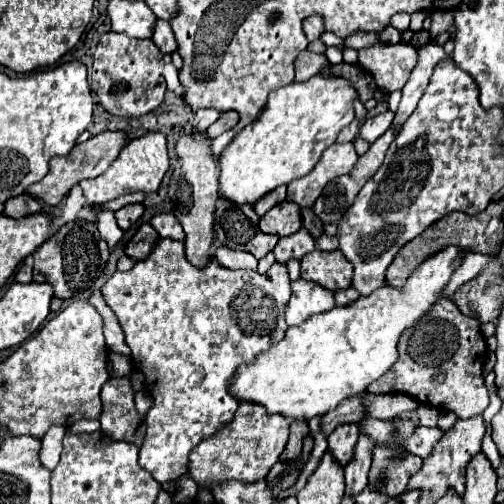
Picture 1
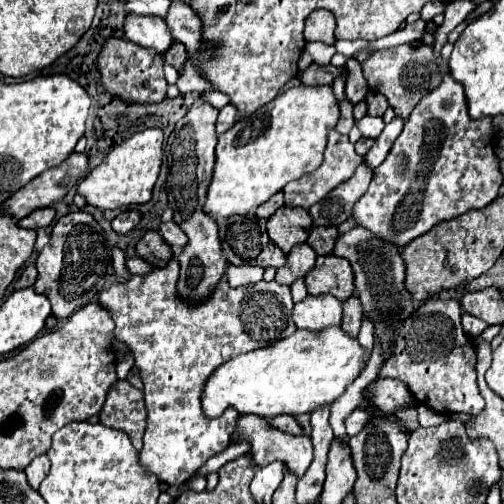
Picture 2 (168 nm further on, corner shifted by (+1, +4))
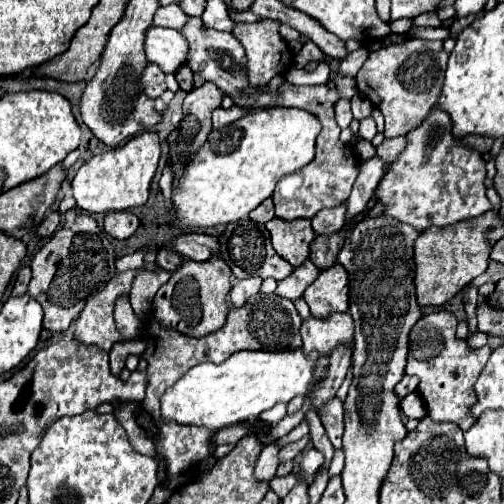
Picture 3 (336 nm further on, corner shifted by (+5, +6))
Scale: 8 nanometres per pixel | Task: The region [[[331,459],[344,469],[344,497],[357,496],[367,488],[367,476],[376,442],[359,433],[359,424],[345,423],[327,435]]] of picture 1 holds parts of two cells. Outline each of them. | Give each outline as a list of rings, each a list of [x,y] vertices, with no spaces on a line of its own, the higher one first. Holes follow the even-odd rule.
[[[345,423],[337,426],[327,435],[328,450],[331,459],[344,469],[355,458],[355,446],[358,443],[359,424]]]
[[[360,433],[358,443],[355,446],[355,458],[344,468],[344,497],[357,496],[367,488],[367,476],[368,471],[370,471],[373,446],[376,446],[376,442]]]

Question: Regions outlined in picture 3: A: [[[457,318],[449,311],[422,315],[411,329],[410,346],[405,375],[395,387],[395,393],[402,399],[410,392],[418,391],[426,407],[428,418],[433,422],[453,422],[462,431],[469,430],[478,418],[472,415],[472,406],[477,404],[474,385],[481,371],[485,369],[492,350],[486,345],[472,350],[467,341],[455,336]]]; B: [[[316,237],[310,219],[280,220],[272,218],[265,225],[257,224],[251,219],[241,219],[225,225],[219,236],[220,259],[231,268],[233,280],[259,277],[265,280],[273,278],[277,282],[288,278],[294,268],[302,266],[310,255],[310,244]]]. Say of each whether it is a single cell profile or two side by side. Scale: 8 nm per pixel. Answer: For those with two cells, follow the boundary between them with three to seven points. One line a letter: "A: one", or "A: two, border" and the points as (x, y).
A: two, border (405, 375), (413, 375), (418, 380), (418, 390)
B: two, border (265, 225), (272, 247), (294, 267)

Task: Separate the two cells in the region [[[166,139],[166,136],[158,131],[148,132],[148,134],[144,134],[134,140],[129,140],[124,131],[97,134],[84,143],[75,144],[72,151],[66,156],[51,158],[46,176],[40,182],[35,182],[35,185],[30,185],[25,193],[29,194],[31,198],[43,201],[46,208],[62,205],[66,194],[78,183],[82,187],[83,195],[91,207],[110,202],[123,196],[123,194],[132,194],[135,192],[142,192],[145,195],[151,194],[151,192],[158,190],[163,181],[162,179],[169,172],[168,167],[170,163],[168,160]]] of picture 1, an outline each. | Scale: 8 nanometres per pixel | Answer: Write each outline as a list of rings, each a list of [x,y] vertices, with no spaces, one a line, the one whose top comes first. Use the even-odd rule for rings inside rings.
[[[104,132],[92,136],[84,143],[75,144],[72,151],[64,157],[51,158],[49,162],[49,170],[46,176],[40,182],[35,182],[35,185],[30,185],[26,189],[26,194],[31,198],[43,201],[46,208],[62,205],[66,194],[70,192],[73,186],[76,186],[82,180],[96,178],[112,164],[119,156],[122,147],[127,145],[129,139],[123,132]]]
[[[153,131],[134,140],[129,140],[104,173],[96,178],[82,180],[79,184],[91,207],[110,202],[123,194],[142,192],[147,195],[156,192],[161,186],[162,179],[169,172],[170,163],[166,139],[162,132]]]

